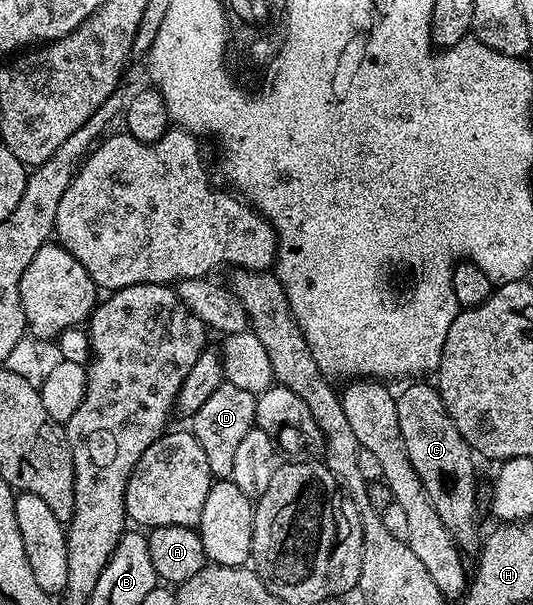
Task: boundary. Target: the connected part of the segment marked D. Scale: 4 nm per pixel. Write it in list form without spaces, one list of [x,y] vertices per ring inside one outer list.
[[[222,383],[208,400],[201,405],[189,420],[189,431],[197,438],[201,450],[205,450],[205,458],[209,458],[209,470],[215,480],[230,480],[233,474],[233,457],[237,455],[237,445],[245,439],[245,434],[256,427],[255,411],[257,410],[256,393],[241,390],[241,386]]]

